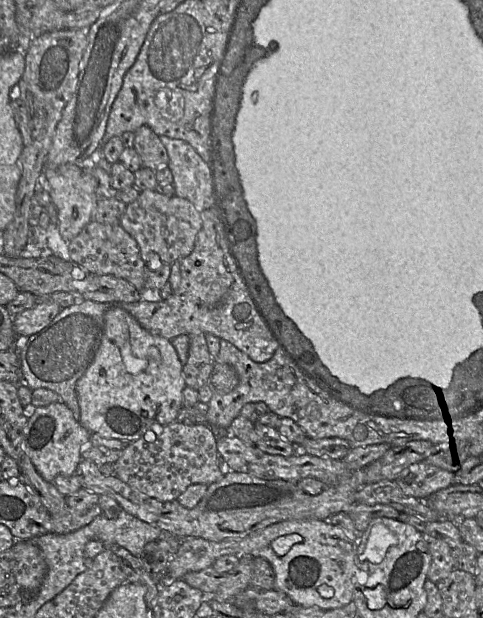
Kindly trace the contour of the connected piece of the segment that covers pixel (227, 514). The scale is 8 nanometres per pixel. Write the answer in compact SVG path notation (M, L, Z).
M82 459L75 474L82 477L82 487L97 495L112 497L121 508L134 517L157 526L179 538L202 538L213 542L243 539L250 534L282 521L328 520L354 505L356 491L338 490L326 486L317 495L302 491L297 482L281 479L267 480L247 472L229 472L208 486L205 496L193 509L183 507L177 500L159 501L148 497L122 482L117 476L104 475L91 460Z

